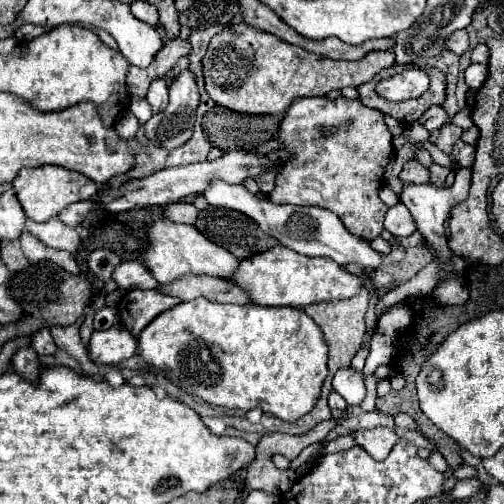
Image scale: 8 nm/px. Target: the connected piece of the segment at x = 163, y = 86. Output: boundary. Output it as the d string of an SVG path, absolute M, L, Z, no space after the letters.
M156 78L150 88L148 88L148 94L146 94L150 106L152 106L152 114L158 114L166 108L168 104L168 84L164 78Z

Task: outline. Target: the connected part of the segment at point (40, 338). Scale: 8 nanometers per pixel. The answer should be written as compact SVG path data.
M40 330L40 332L36 332L34 336L32 336L32 340L30 340L30 348L38 354L38 356L46 356L46 354L54 354L56 352L56 344L54 344L54 340L52 340L52 336L50 336L50 330Z

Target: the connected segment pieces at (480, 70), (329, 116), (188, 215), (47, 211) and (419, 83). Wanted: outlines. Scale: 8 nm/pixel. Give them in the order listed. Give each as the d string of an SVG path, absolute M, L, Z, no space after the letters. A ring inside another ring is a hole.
M473 63L465 70L465 82L474 90L480 89L488 77L487 64Z
M326 96L302 98L286 112L278 138L294 158L284 164L276 178L276 186L270 192L270 200L274 204L320 206L334 212L354 236L364 236L368 240L380 236L388 208L378 198L378 190L394 152L382 112L366 108L358 100L330 100ZM308 138L318 138L320 148L314 150L314 156L308 160L298 160Z
M176 202L176 204L168 204L164 206L164 216L172 222L182 222L182 224L194 224L198 210L188 204L188 202Z
M38 166L38 168L24 168L18 172L18 176L12 182L16 196L26 212L26 216L34 222L46 222L52 216L58 216L60 210L64 210L72 202L82 202L82 200L92 200L98 192L98 186L86 178L84 174L64 170L60 166Z
M408 68L376 84L376 92L390 102L402 102L406 98L416 98L426 88L428 88L428 76L418 68Z

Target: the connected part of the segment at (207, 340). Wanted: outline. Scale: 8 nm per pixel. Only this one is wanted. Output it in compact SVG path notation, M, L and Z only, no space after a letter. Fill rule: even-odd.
M192 300L182 302L158 318L154 318L138 338L142 348L142 358L146 364L164 370L170 374L172 382L190 394L202 398L212 406L222 408L238 408L252 410L260 408L266 414L272 414L286 422L296 422L304 414L308 414L320 398L324 378L328 374L326 356L328 344L314 324L314 320L300 308L280 306L256 306L256 304L218 304L210 300Z

